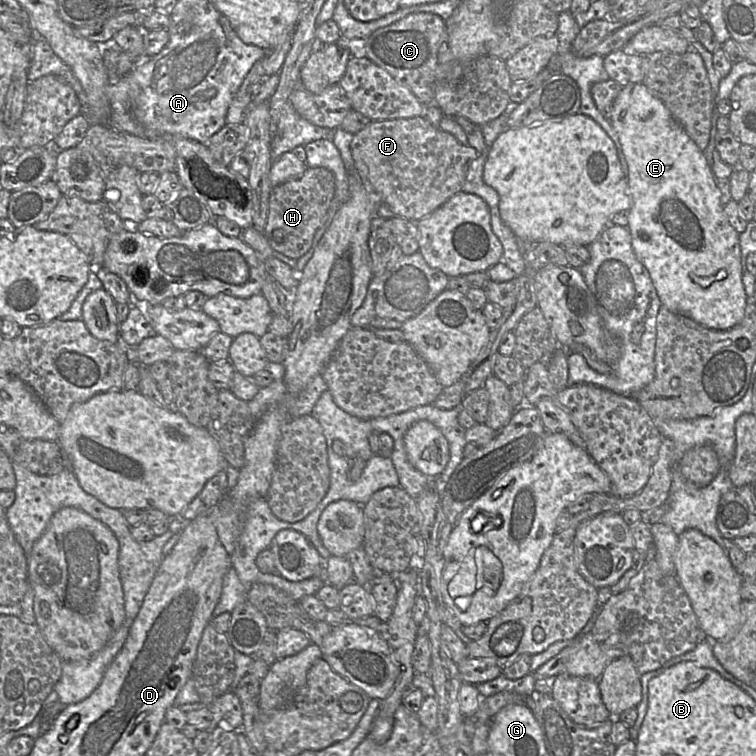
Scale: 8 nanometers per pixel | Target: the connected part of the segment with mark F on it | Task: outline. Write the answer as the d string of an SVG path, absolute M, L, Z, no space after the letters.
M424 116L372 121L354 134L350 149L355 170L365 187L375 192L396 217L414 223L432 214L462 190L468 167L479 156L474 148L461 144L452 134L433 126Z

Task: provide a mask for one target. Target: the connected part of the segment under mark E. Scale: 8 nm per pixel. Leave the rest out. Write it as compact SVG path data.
M642 83L622 87L609 122L628 165L627 184L632 198L628 229L633 251L647 269L663 306L713 330L728 330L745 314L747 295L742 281L739 233L731 226L720 203L721 192L704 152L672 117L661 99Z

